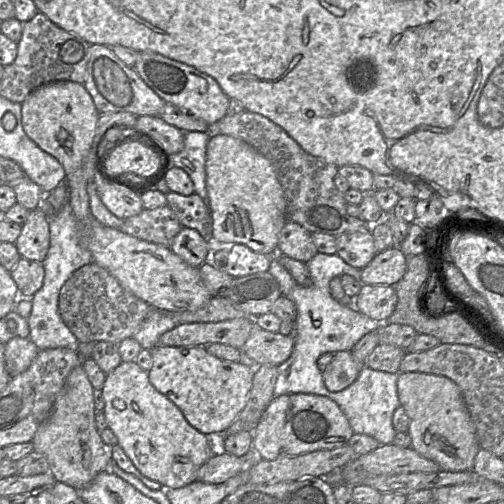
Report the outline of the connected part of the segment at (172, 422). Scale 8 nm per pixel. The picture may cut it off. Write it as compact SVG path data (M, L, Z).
M134 361L121 362L108 373L101 391L107 427L114 433L117 444L143 476L159 482L161 488L165 489L181 488L196 481L198 470L215 453L216 442L219 444L219 439L212 439L191 426L180 409L153 387L148 372L141 369Z

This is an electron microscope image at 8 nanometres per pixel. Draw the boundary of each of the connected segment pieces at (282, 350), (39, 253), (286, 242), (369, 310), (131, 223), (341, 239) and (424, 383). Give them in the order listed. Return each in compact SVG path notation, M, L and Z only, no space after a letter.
M255 327L241 351L257 365L278 366L292 354L295 340L290 335L282 335Z
M40 208L29 212L15 245L22 258L44 261L50 245L49 218Z
M287 220L279 235L278 253L307 263L318 251L311 233L298 223Z
M364 284L352 305L366 316L385 322L394 312L397 302L394 286Z
M167 205L153 209L144 208L139 214L121 220L122 232L168 247L183 227Z
M371 231L345 232L336 236L337 255L347 264L363 269L376 255Z
M400 372L397 379L397 393L400 404L410 419L408 433L412 439L411 447L421 456L438 464L441 471L461 472L472 470L480 446L475 425L457 384L445 376L421 372Z

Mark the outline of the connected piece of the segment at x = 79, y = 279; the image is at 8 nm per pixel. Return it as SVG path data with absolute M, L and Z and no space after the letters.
M92 262L74 271L60 290L58 311L80 343L105 341L118 345L132 337L154 310L126 290L108 270Z

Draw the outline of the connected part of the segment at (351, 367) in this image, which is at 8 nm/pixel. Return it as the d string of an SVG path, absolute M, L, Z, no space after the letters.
M351 351L334 353L332 361L322 372L324 383L328 390L338 392L350 386L358 377L362 364Z

